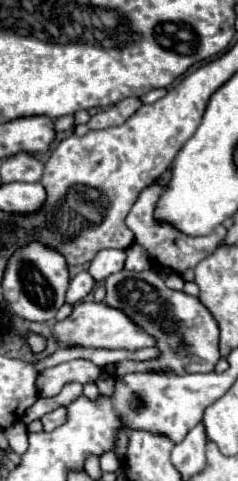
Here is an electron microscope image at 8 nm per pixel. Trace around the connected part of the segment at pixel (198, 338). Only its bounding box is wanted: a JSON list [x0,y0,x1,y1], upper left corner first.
[106,271,220,375]

